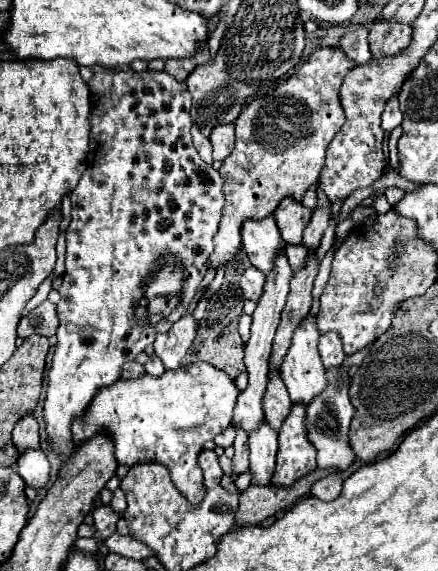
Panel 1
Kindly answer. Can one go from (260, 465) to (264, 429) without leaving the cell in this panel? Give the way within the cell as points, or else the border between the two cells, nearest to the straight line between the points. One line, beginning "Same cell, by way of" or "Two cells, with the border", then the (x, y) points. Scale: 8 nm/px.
Same cell, by way of (264, 447)

